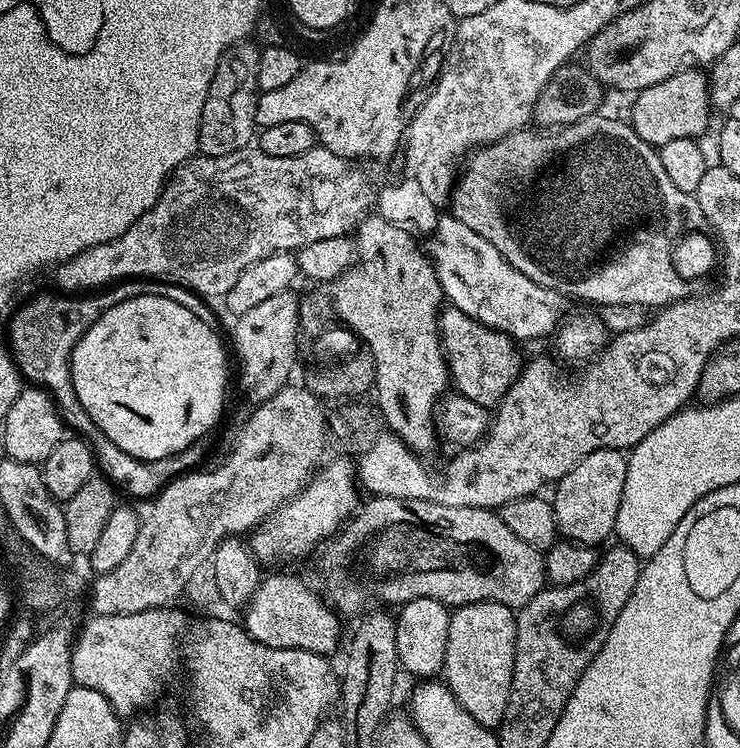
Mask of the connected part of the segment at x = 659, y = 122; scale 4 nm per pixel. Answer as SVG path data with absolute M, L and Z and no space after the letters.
M695 67L681 68L662 82L635 93L633 100L636 101L632 104L630 123L647 144L659 146L674 142L674 138L700 138L708 128L708 78Z

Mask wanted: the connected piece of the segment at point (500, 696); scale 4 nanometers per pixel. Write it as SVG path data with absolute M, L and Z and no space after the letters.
M483 600L459 605L452 612L442 680L474 722L482 722L482 726L493 730L499 729L506 714L506 702L510 702L515 657L516 612L513 609Z

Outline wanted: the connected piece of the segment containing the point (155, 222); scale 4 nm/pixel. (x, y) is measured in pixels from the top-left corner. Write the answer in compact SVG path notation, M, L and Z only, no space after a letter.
M252 146L245 148L242 152L222 154L221 156L197 154L191 160L187 160L185 164L179 164L176 167L176 171L165 180L164 188L160 192L160 197L154 202L154 206L150 206L150 210L146 214L142 214L142 218L138 218L138 222L134 222L134 226L130 226L130 230L126 230L126 234L122 234L116 240L88 248L82 254L55 265L56 284L60 287L57 289L68 294L80 294L85 290L103 289L105 286L111 286L121 280L147 278L163 280L168 286L189 288L191 292L205 298L213 298L212 296L222 298L228 293L230 286L234 286L238 274L242 274L242 270L246 270L246 266L254 266L254 262L262 262L262 258L270 258L270 254L295 253L302 246L306 246L310 242L319 242L321 238L338 238L349 235L361 220L369 215L368 207L372 204L372 184L368 181L367 174L359 166L361 166L359 163L346 157L340 157L321 146L306 150L306 154L298 154L294 158L270 158L270 154Z

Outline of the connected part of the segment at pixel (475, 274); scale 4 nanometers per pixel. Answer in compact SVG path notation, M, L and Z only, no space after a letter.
M441 215L432 239L434 242L426 248L443 297L451 307L462 310L472 320L506 333L517 341L534 340L546 335L549 337L559 327L565 315L565 297L515 270L486 238L475 233L456 216Z

